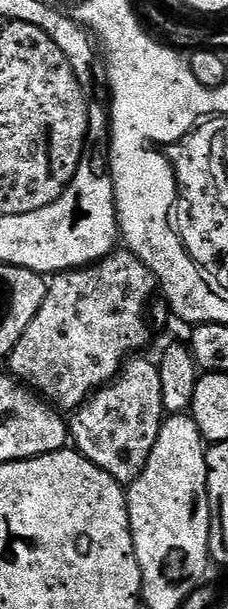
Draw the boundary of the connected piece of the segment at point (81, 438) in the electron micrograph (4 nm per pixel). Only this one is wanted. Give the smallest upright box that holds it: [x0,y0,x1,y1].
[70,357,166,485]

